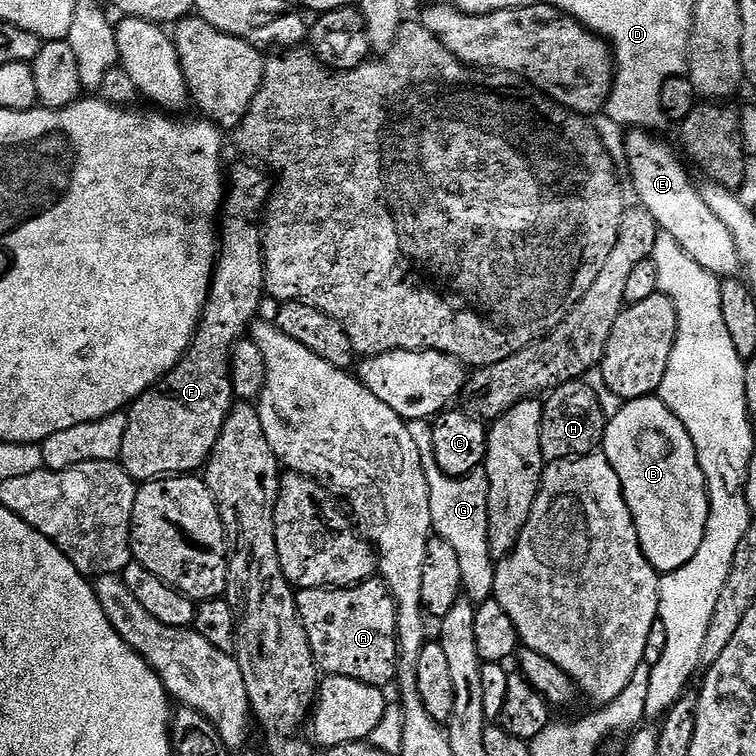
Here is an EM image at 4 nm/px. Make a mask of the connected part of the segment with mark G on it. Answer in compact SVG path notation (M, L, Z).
M413 431L412 437L420 451L426 482L430 486L430 518L432 531L454 550L462 570L463 595L478 605L494 596L497 561L492 558L488 537L488 473L475 468L469 476L447 476L432 453L432 441L427 431Z

